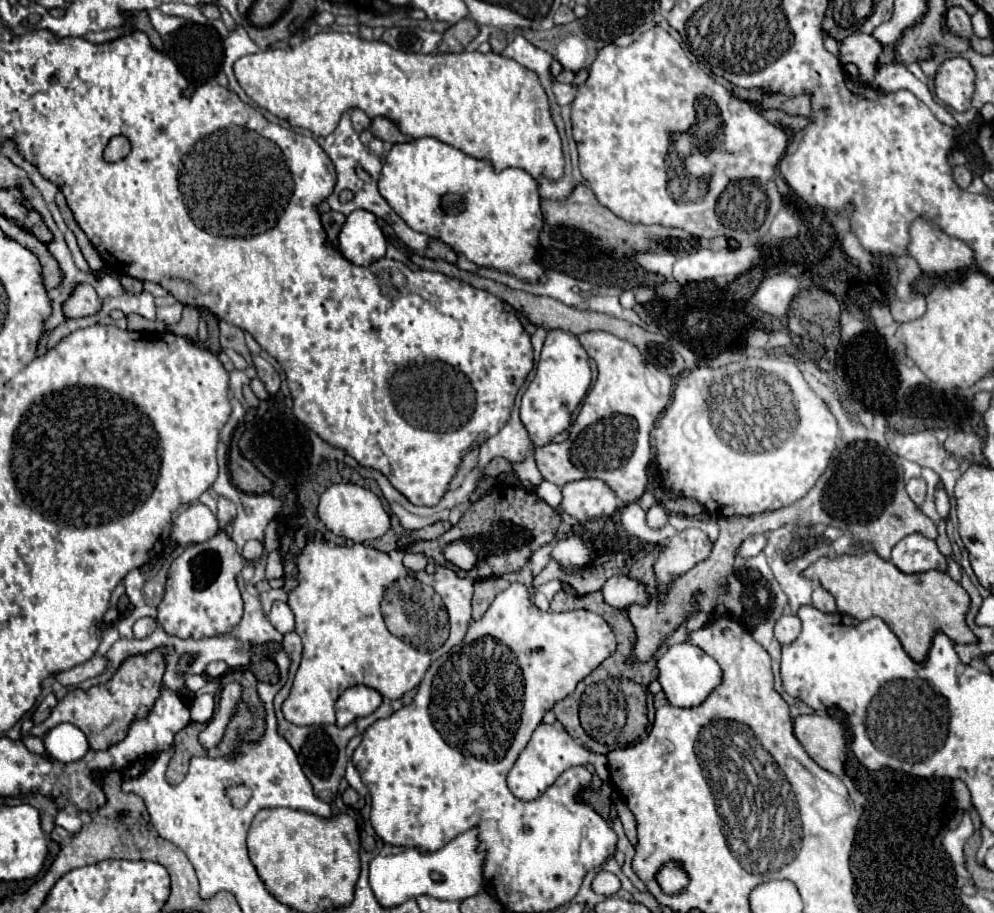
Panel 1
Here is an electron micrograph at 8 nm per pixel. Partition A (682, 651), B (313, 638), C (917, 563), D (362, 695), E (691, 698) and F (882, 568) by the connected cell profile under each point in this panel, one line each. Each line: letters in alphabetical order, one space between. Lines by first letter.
A E
B
C
D
F

